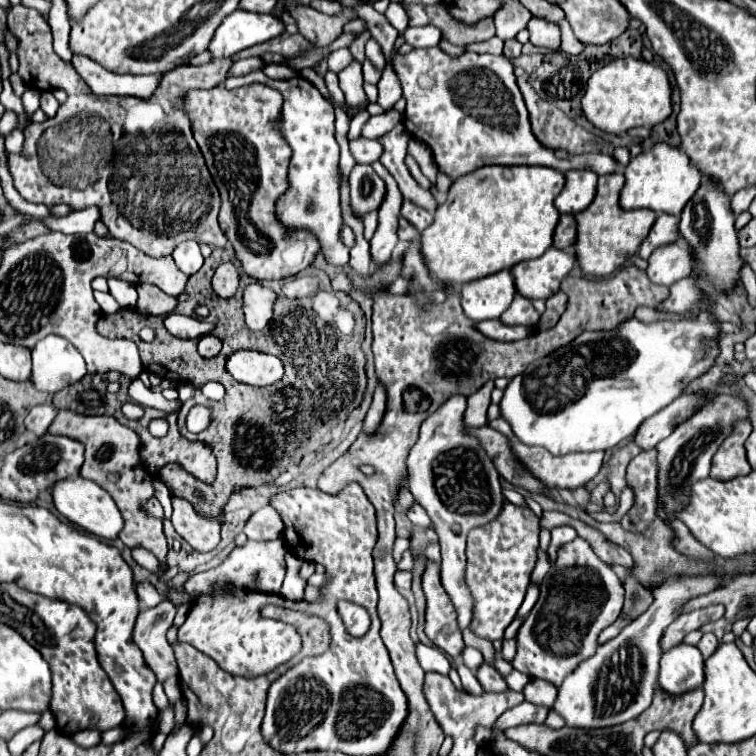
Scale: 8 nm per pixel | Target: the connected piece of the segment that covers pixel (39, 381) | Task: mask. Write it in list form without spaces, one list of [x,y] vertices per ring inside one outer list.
[[[48,335],[32,349],[32,385],[44,393],[58,393],[60,389],[80,381],[86,375],[82,355],[66,339]]]

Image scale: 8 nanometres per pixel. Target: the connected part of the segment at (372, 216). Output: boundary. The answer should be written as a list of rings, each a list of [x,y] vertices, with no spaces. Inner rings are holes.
[[[371,211],[370,213],[366,213],[363,217],[363,223],[364,237],[371,239],[372,235],[374,235],[374,231],[376,231],[376,227],[378,227],[378,212]]]

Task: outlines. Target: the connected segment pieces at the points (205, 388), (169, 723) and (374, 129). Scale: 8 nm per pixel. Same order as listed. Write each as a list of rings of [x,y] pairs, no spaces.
[[[208,381],[208,383],[204,383],[204,385],[202,385],[202,393],[204,393],[208,399],[212,399],[212,401],[222,401],[222,399],[226,397],[226,389],[224,389],[224,385],[218,383],[218,381]]]
[[[166,709],[160,711],[160,721],[158,721],[158,733],[170,733],[174,729],[174,711]]]
[[[388,109],[386,113],[368,119],[368,123],[362,129],[362,135],[368,139],[376,139],[390,131],[394,125],[398,125],[398,121],[402,121],[402,113],[398,113],[396,109]]]

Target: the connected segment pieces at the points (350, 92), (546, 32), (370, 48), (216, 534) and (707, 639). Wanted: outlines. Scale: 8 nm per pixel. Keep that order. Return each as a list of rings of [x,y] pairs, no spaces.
[[[358,61],[350,63],[346,69],[340,71],[338,75],[338,83],[340,83],[340,89],[344,91],[346,95],[346,103],[348,105],[362,105],[366,103],[366,93],[362,89],[362,65]]]
[[[532,17],[528,23],[530,31],[530,43],[536,47],[548,47],[558,49],[560,47],[560,27],[556,23]]]
[[[370,39],[370,41],[366,43],[366,57],[372,61],[372,65],[374,65],[376,69],[384,69],[386,57],[384,57],[380,45],[378,45],[374,39]]]
[[[177,497],[171,499],[173,507],[171,523],[176,533],[196,551],[202,551],[202,553],[212,551],[220,541],[222,517],[206,519],[206,516],[196,512],[190,501],[182,501]]]
[[[704,633],[702,639],[700,639],[700,643],[698,643],[698,649],[702,651],[702,657],[708,659],[708,657],[716,651],[716,647],[718,647],[716,635],[714,635],[714,633]]]

